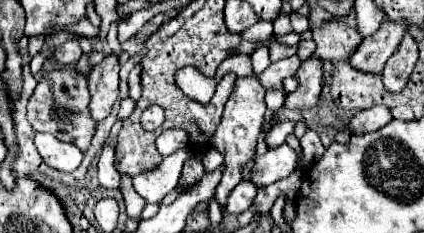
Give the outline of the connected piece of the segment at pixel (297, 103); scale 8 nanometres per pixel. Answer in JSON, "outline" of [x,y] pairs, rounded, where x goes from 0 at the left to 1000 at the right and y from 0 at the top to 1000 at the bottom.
{"outline":[[[745,236],[726,245],[708,296],[698,305],[703,373],[698,391],[679,399],[670,425],[670,468],[736,468],[755,433],[755,391],[764,356],[764,305],[759,305],[759,253],[745,253]]]}

